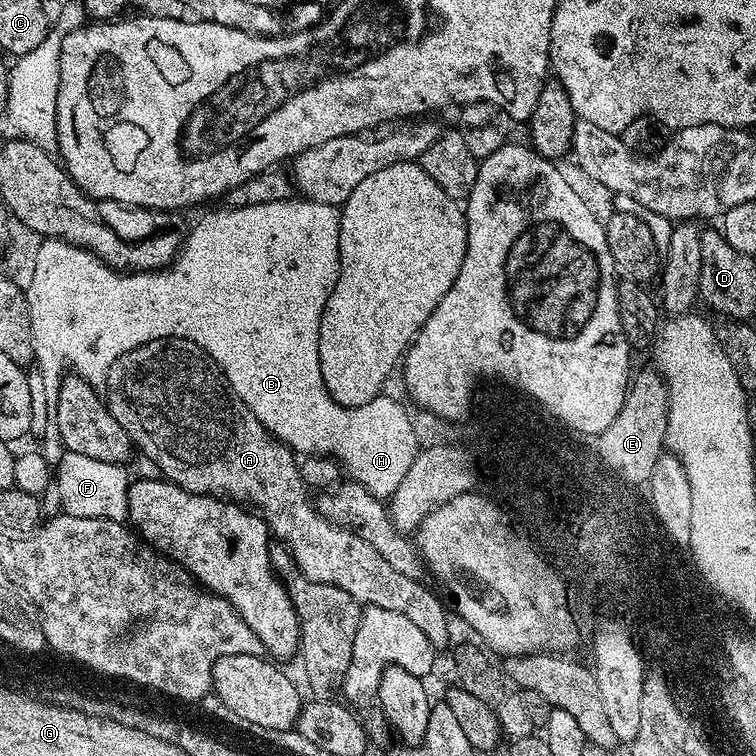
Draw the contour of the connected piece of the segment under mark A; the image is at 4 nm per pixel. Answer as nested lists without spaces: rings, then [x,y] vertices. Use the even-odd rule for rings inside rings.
[[[165,338],[159,341],[158,347],[135,348],[111,364],[106,383],[108,412],[118,418],[118,426],[130,434],[135,447],[144,451],[145,458],[156,464],[160,471],[157,473],[163,479],[185,488],[187,492],[218,496],[241,506],[251,506],[264,517],[269,533],[288,548],[298,572],[305,579],[338,586],[361,606],[373,604],[406,614],[406,618],[410,618],[410,622],[414,622],[426,634],[426,638],[430,638],[433,648],[443,649],[443,644],[448,640],[448,616],[439,598],[427,588],[427,583],[406,578],[406,574],[394,570],[394,566],[390,566],[390,562],[386,562],[386,558],[382,558],[374,546],[358,538],[358,534],[331,524],[316,509],[310,496],[308,500],[310,492],[300,476],[300,464],[292,449],[281,444],[264,429],[258,418],[254,418],[242,398],[232,393],[220,365],[197,344],[189,340]]]

